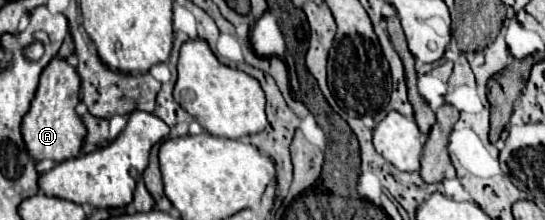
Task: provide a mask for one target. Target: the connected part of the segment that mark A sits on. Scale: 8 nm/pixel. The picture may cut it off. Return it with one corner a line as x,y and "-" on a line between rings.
53,58
41,72
37,94
31,102
29,112
23,118
23,138
29,154
35,160
69,160
81,154
87,128
77,114
77,104
81,102
81,78
77,70
65,58

